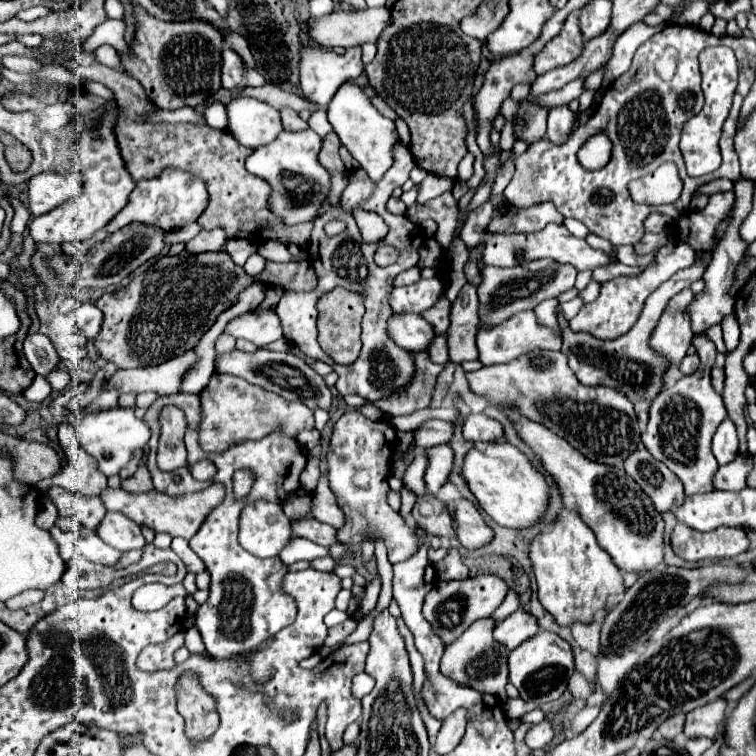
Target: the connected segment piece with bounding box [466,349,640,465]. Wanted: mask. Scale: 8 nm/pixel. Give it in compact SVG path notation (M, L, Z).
M536 349L530 353L524 353L516 357L510 363L500 363L492 367L482 367L478 371L466 373L466 379L470 383L470 389L486 399L490 399L496 405L510 405L520 409L522 415L528 419L546 425L560 437L564 437L574 449L578 449L584 457L596 463L604 465L620 465L632 451L638 449L640 443L640 429L638 429L638 419L634 413L632 403L618 393L612 387L588 387L582 385L576 375L572 375L572 369L568 367L568 361L564 359L562 351L546 351L546 349Z

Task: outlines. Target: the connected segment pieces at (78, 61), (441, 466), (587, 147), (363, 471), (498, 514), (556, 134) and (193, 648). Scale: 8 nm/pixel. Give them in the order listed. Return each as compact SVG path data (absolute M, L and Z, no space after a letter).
M78 51L76 59L66 63L68 69L72 69L76 75L88 81L98 81L106 85L118 103L122 105L120 119L116 125L116 137L120 145L122 159L126 163L126 169L138 179L152 179L160 175L166 167L176 167L182 171L188 171L190 175L200 175L206 183L206 191L210 197L208 207L198 219L198 225L202 229L216 229L222 227L228 235L228 239L248 239L254 241L256 247L264 245L266 241L280 241L284 245L298 245L306 247L310 233L312 233L312 221L286 227L284 221L272 213L268 207L268 199L272 189L264 179L258 179L250 175L244 169L246 157L252 153L252 149L240 145L228 131L212 129L208 123L150 123L146 115L150 111L156 111L152 103L148 103L146 91L140 87L140 83L124 73L118 73L106 65L100 65L94 61L94 53Z
M436 445L428 451L424 451L428 467L424 473L424 483L428 487L428 493L436 493L446 481L448 481L448 473L452 469L452 459L454 453L450 449L450 445Z
M598 133L580 147L578 161L584 169L600 169L610 161L610 149L610 139L604 133Z
M346 411L334 425L326 463L330 487L346 517L346 525L336 531L338 541L346 545L362 545L366 539L382 539L386 543L390 563L400 563L402 559L408 559L408 555L416 553L420 541L412 535L412 529L402 521L402 517L388 505L388 475L394 443L396 431L390 423L370 421L358 411Z
M488 443L486 447L472 447L462 463L462 477L468 483L472 495L478 499L480 507L502 527L510 527L510 529L524 529L534 525L546 511L548 507L548 485L544 481L544 475L538 473L534 469L534 465L530 463L530 459L520 453L514 445L510 443Z
M554 107L548 115L548 139L554 145L562 145L568 139L576 123L576 113L570 107Z
M194 625L186 631L186 647L188 647L188 651L194 653L194 655L204 655L204 653L206 653L204 643L202 643L202 639L200 639L200 633L198 633L198 629L196 629Z

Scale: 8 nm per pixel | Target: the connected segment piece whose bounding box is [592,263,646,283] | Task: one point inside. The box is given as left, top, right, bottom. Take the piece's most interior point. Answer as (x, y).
(602, 274)

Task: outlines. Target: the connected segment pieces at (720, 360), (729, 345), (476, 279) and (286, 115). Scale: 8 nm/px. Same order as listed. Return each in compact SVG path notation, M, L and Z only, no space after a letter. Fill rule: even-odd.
M724 353L716 355L716 363L712 367L712 385L718 393L722 393L722 385L724 385Z
M734 315L724 317L722 329L724 329L724 343L726 343L726 349L732 351L732 349L738 345L738 321L736 321L736 317L734 317Z
M470 259L468 263L466 263L466 267L464 267L464 273L466 273L466 277L468 277L468 281L472 283L472 285L480 285L480 271L478 271L478 267L476 267L476 259Z
M292 109L282 111L282 123L284 123L286 131L304 131L304 129L308 129L308 123L304 119L300 119L300 115Z

